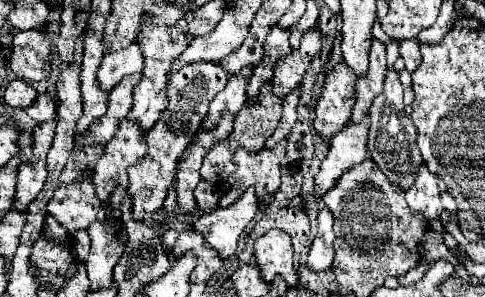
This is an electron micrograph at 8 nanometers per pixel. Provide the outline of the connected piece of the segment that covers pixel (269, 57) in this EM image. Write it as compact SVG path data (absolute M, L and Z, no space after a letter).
M274 25L268 39L266 39L266 43L264 43L264 59L262 59L262 63L266 63L270 67L280 57L286 57L290 51L292 49L290 49L290 43L288 43L288 31Z

